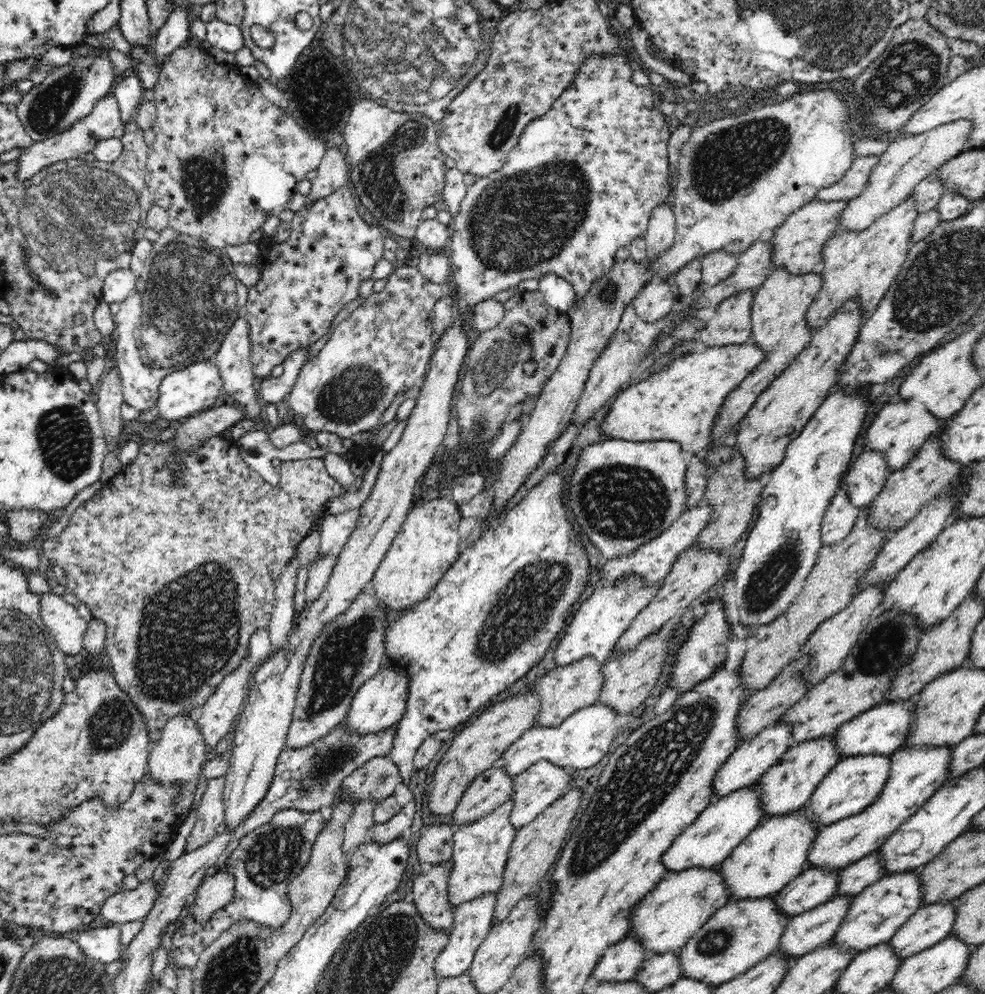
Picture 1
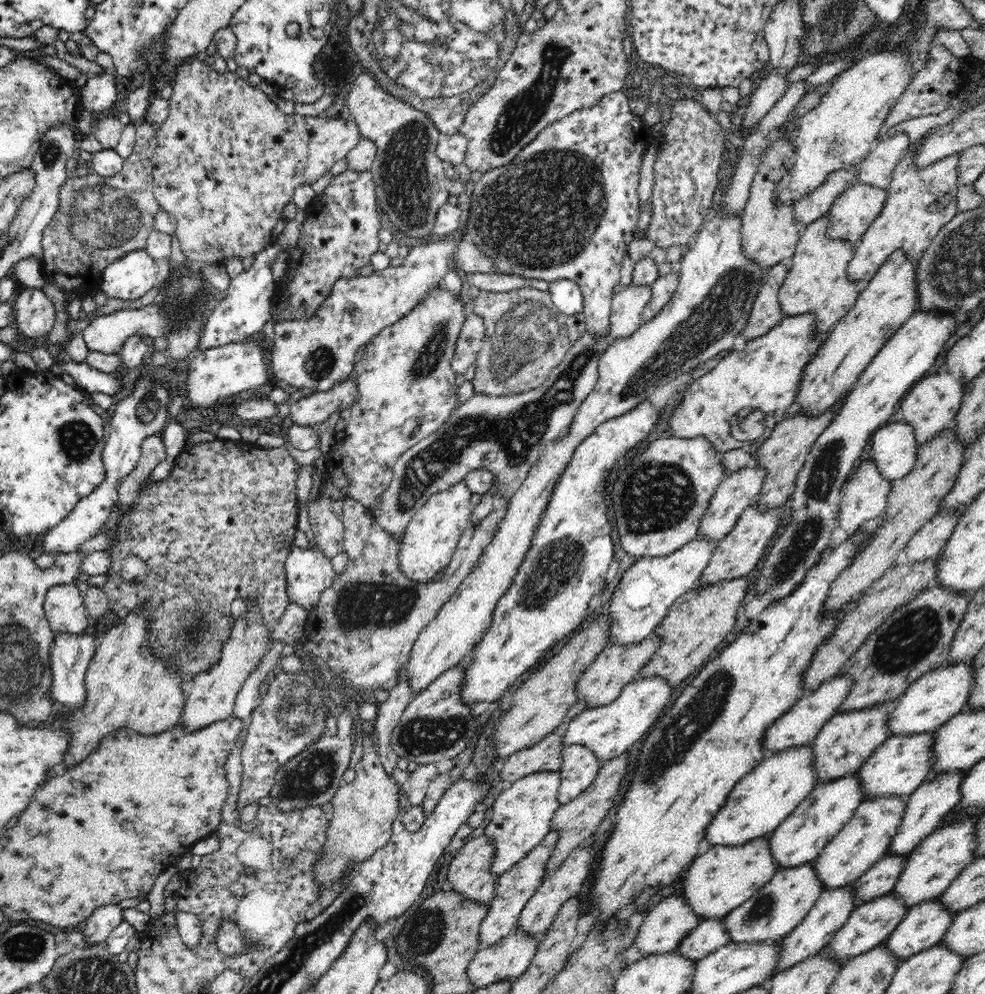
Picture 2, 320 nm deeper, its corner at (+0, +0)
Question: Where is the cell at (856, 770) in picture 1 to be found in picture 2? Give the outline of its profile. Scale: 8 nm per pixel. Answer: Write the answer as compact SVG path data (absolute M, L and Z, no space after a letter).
M935 731L890 735L857 770L866 798L876 796L910 796L932 775Z

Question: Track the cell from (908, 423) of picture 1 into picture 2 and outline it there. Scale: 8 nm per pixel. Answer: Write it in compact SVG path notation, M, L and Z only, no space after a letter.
M938 372L920 379L904 396L898 408L903 416L903 422L915 428L916 442L922 444L934 438L940 430L954 423L961 407L966 385L959 376L951 372Z

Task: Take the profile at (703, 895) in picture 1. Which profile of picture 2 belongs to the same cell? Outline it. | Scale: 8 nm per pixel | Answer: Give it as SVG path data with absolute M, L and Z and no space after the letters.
M769 835L756 836L746 844L740 846L714 845L705 854L697 855L693 862L685 870L683 882L683 897L687 903L699 914L702 920L725 917L745 900L748 900L756 891L760 890L778 872L780 866L775 862L769 845Z

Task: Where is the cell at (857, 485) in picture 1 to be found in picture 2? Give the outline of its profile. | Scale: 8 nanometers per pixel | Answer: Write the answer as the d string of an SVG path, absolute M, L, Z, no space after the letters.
M900 421L884 425L873 432L869 442L872 457L882 477L888 481L896 481L912 472L920 444L916 442L915 428L911 424Z

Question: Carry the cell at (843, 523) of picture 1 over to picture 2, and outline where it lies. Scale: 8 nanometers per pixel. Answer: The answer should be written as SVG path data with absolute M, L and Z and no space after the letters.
M872 456L863 460L858 466L858 470L852 474L852 478L846 480L843 485L838 526L844 528L846 534L853 535L860 528L877 521L885 512L888 498L892 494L892 484L894 481L888 481L882 477Z

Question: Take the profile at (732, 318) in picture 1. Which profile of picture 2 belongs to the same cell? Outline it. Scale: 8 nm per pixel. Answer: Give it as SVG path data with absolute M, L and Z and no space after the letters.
M778 263L771 268L769 275L763 278L762 288L752 305L751 315L741 332L742 336L750 339L758 338L786 318L779 301L779 294L788 271L786 265Z

